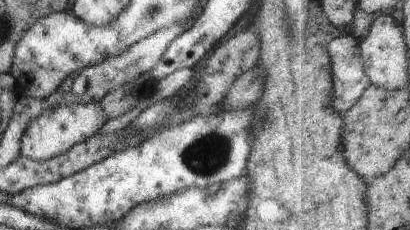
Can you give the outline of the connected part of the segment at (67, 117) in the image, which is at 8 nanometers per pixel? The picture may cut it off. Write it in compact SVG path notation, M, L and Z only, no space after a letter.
M99 101L62 104L51 107L51 109L45 109L45 111L41 111L41 115L37 115L29 121L26 131L21 135L19 141L19 153L34 161L44 161L61 155L71 145L84 141L87 137L97 133L105 120L107 117L105 117Z

